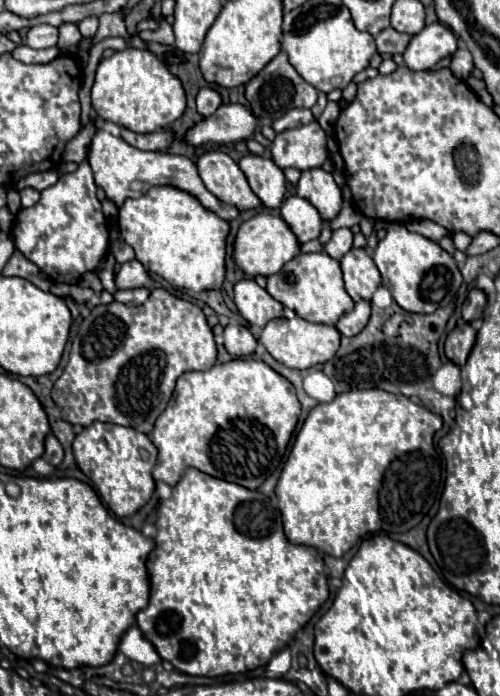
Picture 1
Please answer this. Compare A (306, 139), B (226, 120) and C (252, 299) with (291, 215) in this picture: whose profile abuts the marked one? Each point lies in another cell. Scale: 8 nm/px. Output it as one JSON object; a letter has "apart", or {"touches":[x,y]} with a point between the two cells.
{"A":"apart","B":"apart","C":"apart"}

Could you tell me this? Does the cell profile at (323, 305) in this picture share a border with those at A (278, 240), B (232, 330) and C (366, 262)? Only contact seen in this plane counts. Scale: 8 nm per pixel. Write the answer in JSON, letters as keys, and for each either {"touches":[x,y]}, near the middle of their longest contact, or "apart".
{"A":{"touches":[283,265]},"B":"apart","C":{"touches":[344,283]}}

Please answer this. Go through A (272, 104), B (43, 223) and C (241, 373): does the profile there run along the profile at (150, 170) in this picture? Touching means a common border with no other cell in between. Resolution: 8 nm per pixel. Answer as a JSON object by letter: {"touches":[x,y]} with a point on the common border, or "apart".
{"A":"apart","B":{"touches":[92,173]},"C":"apart"}

